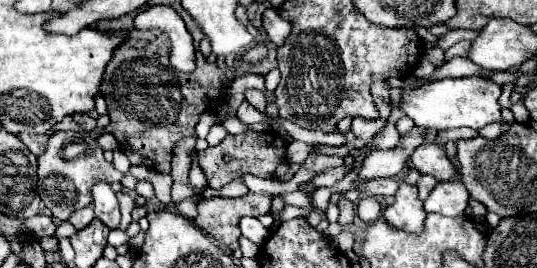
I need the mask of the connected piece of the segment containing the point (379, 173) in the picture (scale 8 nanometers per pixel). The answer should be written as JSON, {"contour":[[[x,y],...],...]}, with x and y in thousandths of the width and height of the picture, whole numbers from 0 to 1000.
{"contour":[[[769,470],[762,500],[747,507],[743,537],[736,552],[724,552],[724,560],[698,560],[691,567],[672,634],[665,642],[665,672],[657,679],[657,701],[669,701],[676,694],[676,679],[691,672],[691,664],[732,664],[747,642],[747,627],[754,619],[758,590],[765,582],[765,567],[788,537],[788,507],[791,507],[791,485],[788,470]]]}

